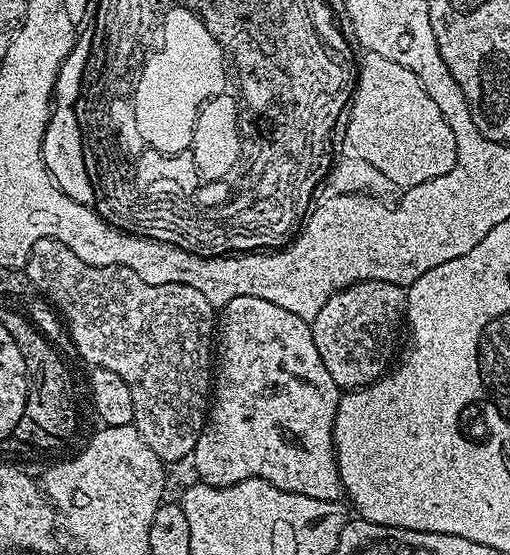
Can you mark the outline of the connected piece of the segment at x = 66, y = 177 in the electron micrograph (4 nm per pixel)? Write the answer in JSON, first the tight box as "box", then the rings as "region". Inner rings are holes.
{"box":[40,77,94,207],"region":[[[61,77],[56,81],[52,114],[48,116],[48,124],[44,126],[44,140],[40,146],[40,155],[44,159],[52,182],[62,189],[62,193],[82,205],[92,207],[94,204],[94,185],[86,157],[86,148],[82,142],[82,129],[78,125],[78,117],[76,116],[78,87],[75,82],[67,83],[66,79]]]}

